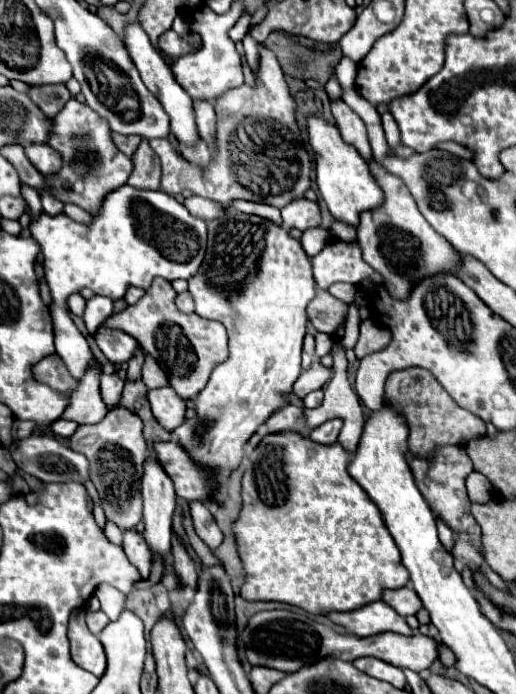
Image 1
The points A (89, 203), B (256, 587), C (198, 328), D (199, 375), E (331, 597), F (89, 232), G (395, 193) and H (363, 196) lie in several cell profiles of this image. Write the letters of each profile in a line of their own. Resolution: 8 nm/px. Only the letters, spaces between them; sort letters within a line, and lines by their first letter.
A
B E
C D
F
G
H

